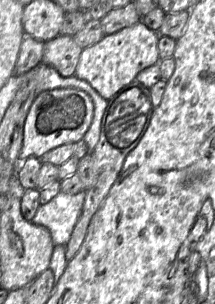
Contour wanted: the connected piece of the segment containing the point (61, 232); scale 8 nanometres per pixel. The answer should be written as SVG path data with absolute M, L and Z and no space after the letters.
M60 191L48 203L39 206L32 222L50 232L54 245L65 246L81 216L85 196L86 191L75 195Z

